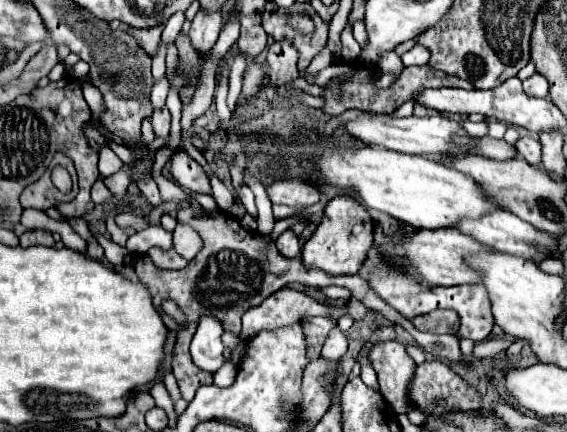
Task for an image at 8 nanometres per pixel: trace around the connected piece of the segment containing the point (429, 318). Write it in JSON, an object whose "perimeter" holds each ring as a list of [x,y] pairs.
{"perimeter":[[[431,311],[427,315],[419,315],[411,321],[419,331],[429,331],[429,333],[455,335],[459,329],[459,317],[455,317],[455,313],[451,313],[451,311]]]}

